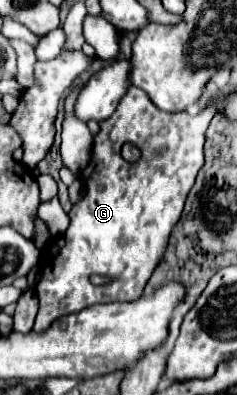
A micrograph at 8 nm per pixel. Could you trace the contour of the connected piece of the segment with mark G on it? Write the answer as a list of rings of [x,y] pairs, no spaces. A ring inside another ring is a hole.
[[[130,87],[116,111],[100,123],[98,135],[94,135],[92,155],[86,169],[80,171],[80,179],[86,185],[84,195],[70,209],[70,225],[68,229],[54,241],[50,253],[42,253],[42,279],[36,285],[36,295],[40,299],[40,309],[36,315],[34,331],[46,331],[54,319],[64,313],[78,313],[94,303],[110,303],[110,301],[134,301],[142,297],[144,287],[160,261],[164,247],[168,245],[168,237],[172,227],[178,223],[178,217],[184,209],[184,201],[188,191],[194,185],[194,179],[204,165],[204,133],[208,123],[216,115],[214,109],[204,109],[198,115],[190,115],[186,111],[166,113],[152,105],[146,93],[138,87]],[[132,141],[140,149],[140,161],[128,163],[120,155],[122,143]],[[92,275],[108,275],[112,279],[110,285],[96,287],[90,283]]]

